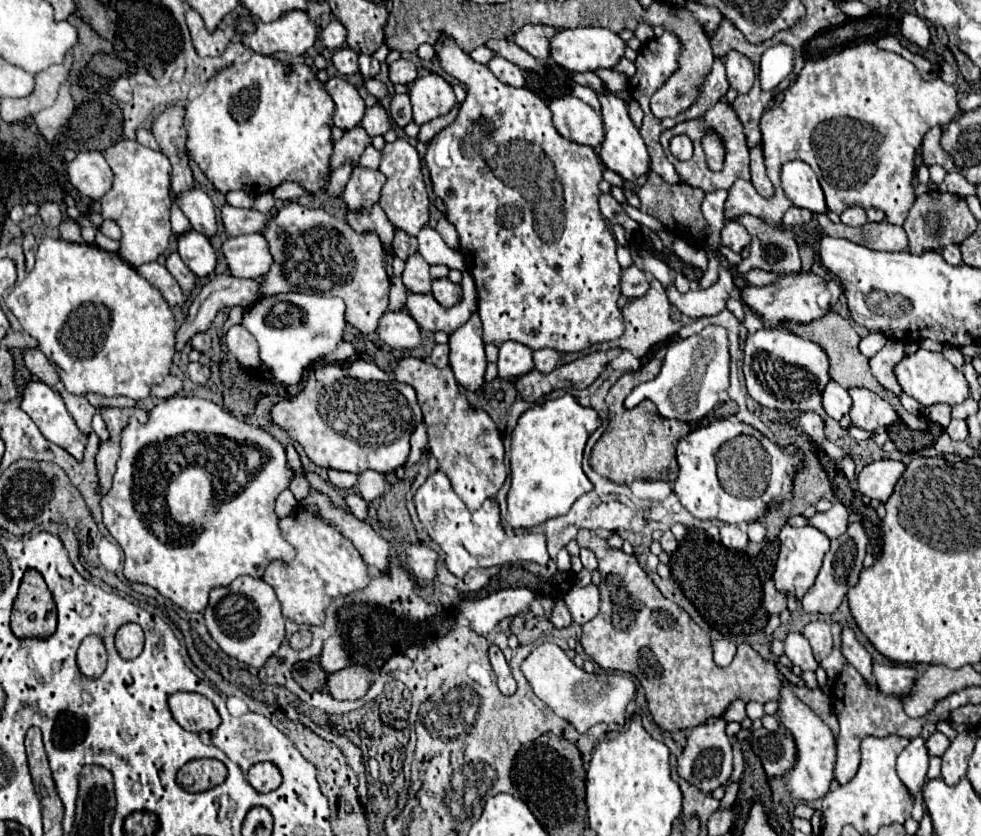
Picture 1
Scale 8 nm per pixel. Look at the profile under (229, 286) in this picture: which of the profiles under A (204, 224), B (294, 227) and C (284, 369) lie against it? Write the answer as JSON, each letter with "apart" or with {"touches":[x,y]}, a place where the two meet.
{"A":"apart","B":{"touches":[261,290]},"C":{"touches":[255,302]}}

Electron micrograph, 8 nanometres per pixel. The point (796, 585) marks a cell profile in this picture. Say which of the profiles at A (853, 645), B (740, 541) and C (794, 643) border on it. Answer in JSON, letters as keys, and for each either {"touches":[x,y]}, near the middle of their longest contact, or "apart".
{"A":"apart","B":"apart","C":"apart"}

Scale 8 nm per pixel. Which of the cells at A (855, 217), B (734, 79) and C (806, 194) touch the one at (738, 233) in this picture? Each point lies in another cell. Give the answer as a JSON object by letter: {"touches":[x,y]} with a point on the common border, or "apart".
{"A":"apart","B":"apart","C":"apart"}

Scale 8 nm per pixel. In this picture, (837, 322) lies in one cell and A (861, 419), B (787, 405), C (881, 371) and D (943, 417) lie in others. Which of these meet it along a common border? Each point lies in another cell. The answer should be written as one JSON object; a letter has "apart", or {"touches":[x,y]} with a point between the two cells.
{"A":{"touches":[879,397]},"B":{"touches":[815,343]},"C":{"touches":[879,382]},"D":{"touches":[927,418]}}

